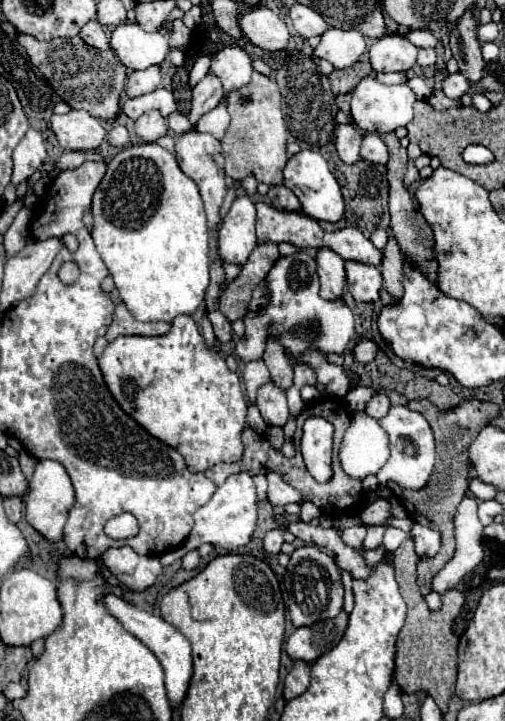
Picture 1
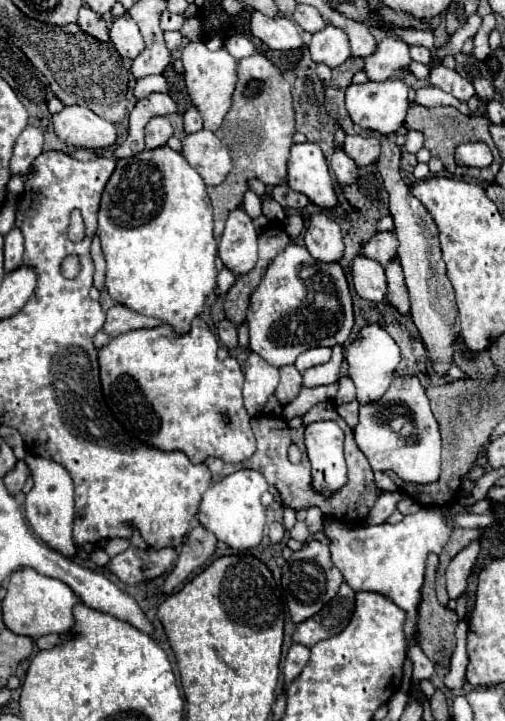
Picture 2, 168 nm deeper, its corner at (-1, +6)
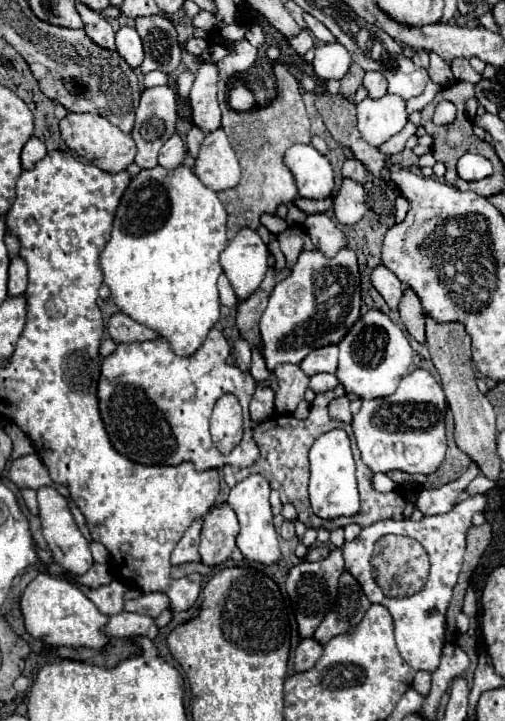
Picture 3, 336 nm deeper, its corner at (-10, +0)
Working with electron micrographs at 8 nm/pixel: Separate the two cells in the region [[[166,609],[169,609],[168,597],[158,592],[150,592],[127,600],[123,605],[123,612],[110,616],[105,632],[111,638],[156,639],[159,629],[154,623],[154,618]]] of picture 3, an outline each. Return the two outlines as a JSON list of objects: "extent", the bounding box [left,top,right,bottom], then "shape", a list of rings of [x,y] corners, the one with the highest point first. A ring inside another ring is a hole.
[{"extent":[123,592,169,618],"shape":[[[150,592],[135,599],[125,601],[123,611],[156,618],[169,609],[168,597],[158,592]]]},{"extent":[105,611,159,640],"shape":[[[123,611],[110,616],[105,632],[111,638],[148,637],[153,640],[158,636],[159,629],[154,623],[154,618]]]}]

